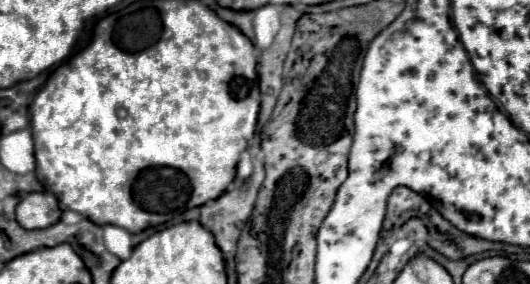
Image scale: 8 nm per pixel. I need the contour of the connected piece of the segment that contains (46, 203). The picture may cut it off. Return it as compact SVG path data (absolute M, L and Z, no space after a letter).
M30 192L22 196L16 208L16 220L26 230L48 228L62 216L62 208L52 192Z

